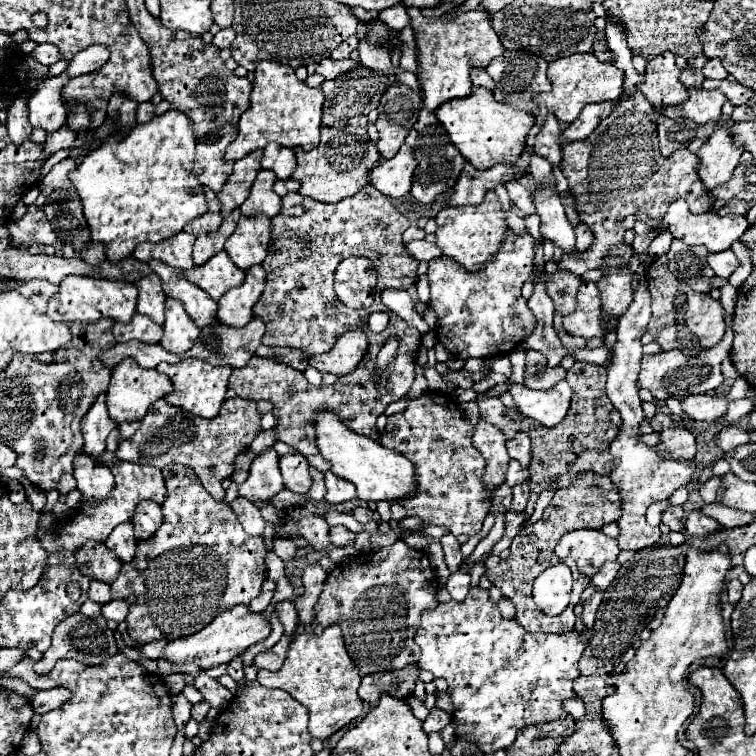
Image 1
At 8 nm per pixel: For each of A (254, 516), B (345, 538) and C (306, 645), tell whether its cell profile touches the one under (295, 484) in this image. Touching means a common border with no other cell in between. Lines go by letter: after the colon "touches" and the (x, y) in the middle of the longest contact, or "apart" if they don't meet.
A: apart
B: apart
C: apart

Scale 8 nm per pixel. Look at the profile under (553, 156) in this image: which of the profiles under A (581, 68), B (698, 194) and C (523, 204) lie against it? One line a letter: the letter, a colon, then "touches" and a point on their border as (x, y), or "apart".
A: touches (556, 118)
B: touches (562, 154)
C: apart

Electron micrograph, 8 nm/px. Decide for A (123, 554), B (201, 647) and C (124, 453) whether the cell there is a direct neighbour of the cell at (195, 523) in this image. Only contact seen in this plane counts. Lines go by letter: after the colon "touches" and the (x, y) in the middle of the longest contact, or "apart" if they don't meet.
A: touches (134, 554)
B: touches (210, 622)
C: touches (197, 478)

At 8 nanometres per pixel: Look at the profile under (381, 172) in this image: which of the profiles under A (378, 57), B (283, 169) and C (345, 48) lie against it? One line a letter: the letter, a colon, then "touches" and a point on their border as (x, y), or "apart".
A: apart
B: apart
C: apart

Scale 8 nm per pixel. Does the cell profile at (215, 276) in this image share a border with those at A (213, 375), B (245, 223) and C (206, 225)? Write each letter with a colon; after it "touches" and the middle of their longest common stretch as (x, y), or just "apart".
A: apart
B: touches (232, 261)
C: apart

